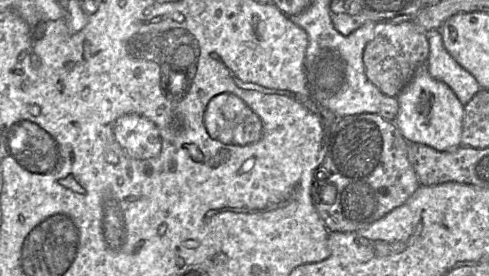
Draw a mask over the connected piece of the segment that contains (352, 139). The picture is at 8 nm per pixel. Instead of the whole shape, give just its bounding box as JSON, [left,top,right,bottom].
[312,113,419,232]

